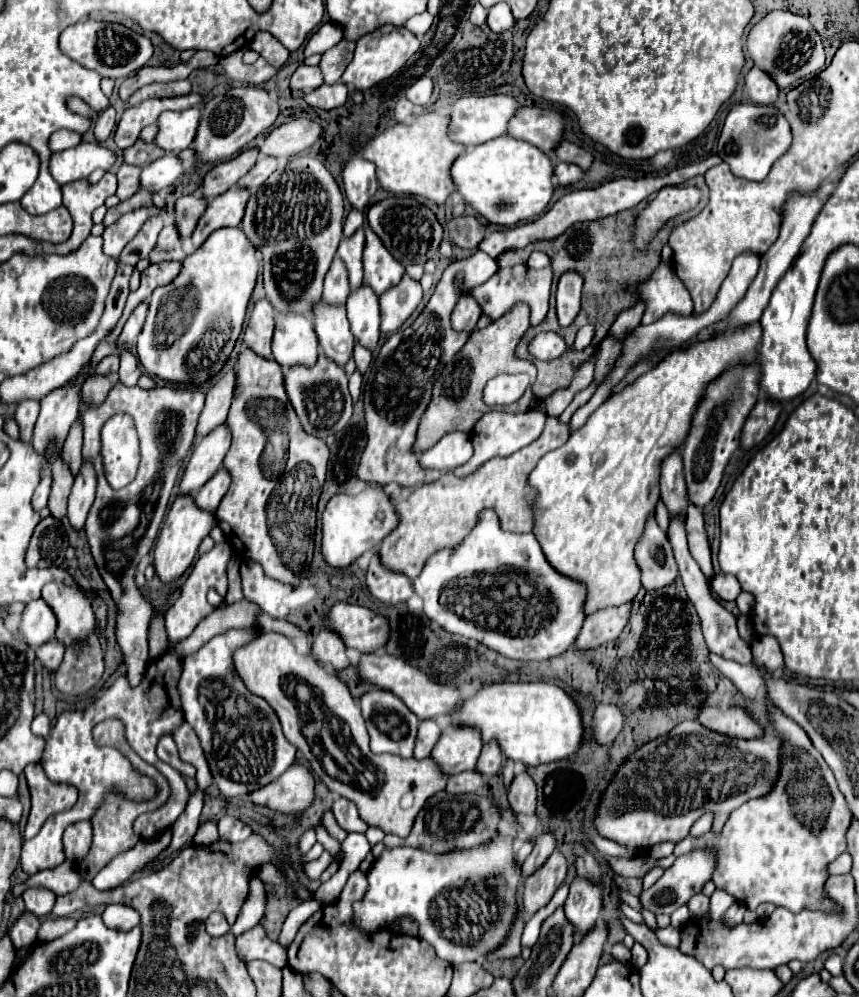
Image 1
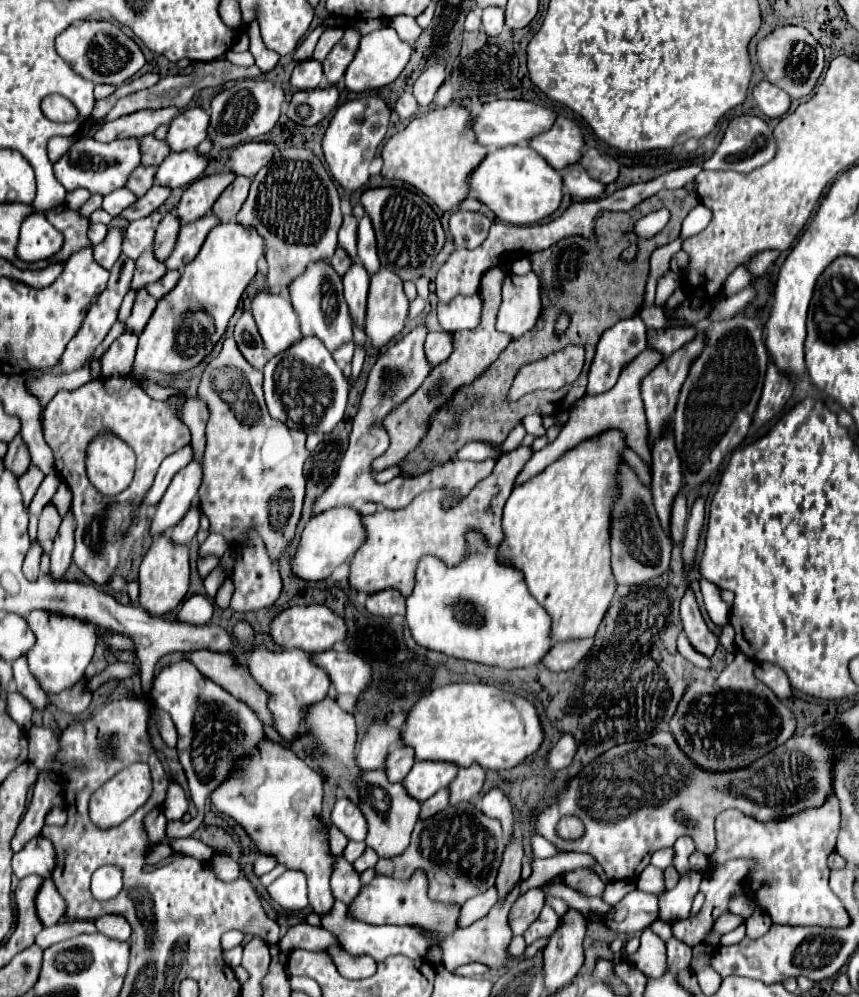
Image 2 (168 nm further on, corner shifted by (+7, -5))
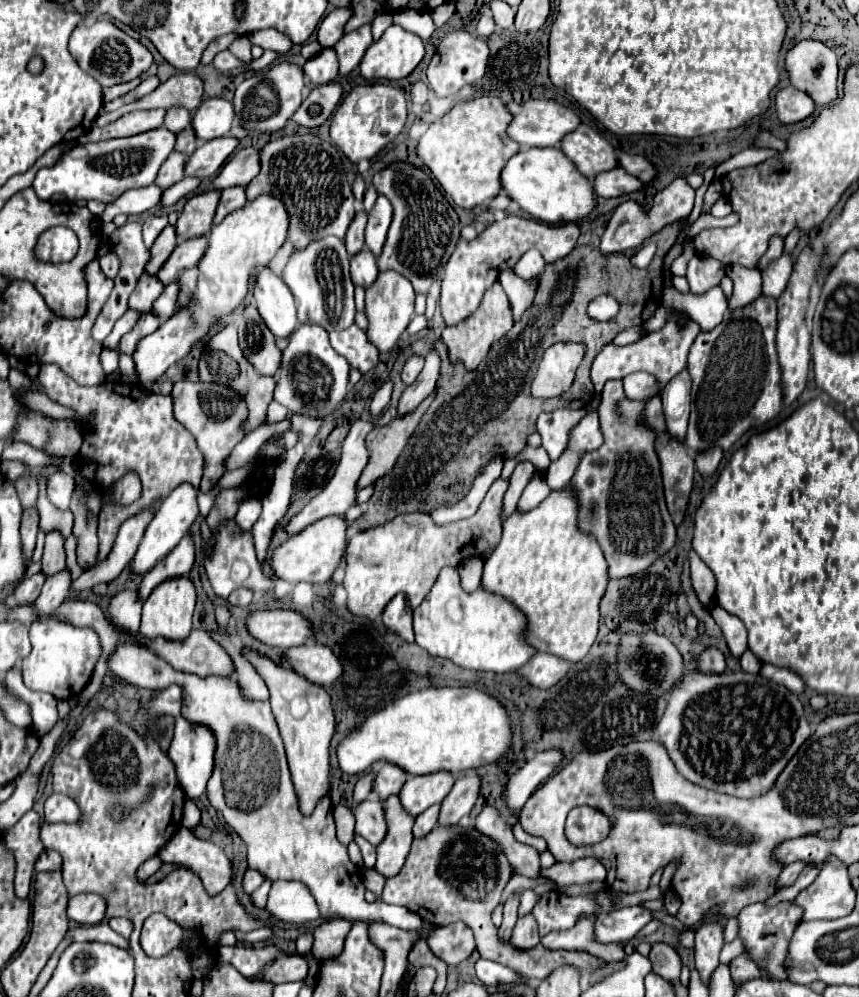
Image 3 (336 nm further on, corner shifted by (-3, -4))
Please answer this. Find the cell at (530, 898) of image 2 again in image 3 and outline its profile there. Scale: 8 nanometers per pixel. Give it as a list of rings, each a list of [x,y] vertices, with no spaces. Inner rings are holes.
[[[531,914],[523,916],[517,920],[515,928],[513,928],[513,936],[511,936],[511,944],[515,944],[515,948],[533,948],[539,944],[539,932],[537,932],[537,922]]]

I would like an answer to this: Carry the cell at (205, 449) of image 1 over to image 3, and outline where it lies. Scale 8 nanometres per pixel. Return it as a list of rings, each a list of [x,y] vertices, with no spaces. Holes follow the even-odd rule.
[[[183,482],[179,484],[159,506],[159,512],[155,514],[155,518],[151,520],[151,524],[147,526],[145,530],[145,536],[143,536],[143,542],[139,544],[139,550],[131,562],[131,568],[133,572],[137,574],[143,574],[143,572],[149,572],[155,562],[163,556],[167,556],[177,544],[179,540],[185,536],[185,532],[191,528],[191,524],[195,522],[195,518],[199,516],[199,506],[197,506],[197,494],[199,490],[189,484],[189,482]]]

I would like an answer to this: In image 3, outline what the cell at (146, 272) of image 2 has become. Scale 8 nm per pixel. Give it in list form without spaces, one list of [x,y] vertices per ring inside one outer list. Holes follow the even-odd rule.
[[[143,274],[137,282],[137,288],[133,290],[131,298],[129,298],[129,308],[133,310],[139,310],[139,312],[149,312],[155,298],[163,292],[163,282],[159,282],[157,276],[151,276],[151,274]]]

